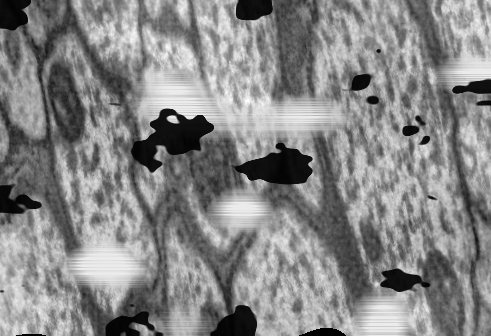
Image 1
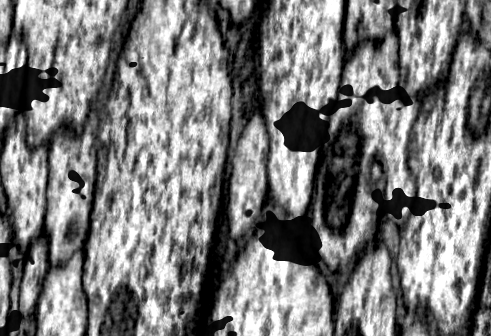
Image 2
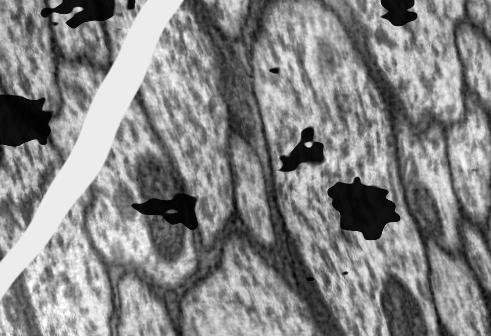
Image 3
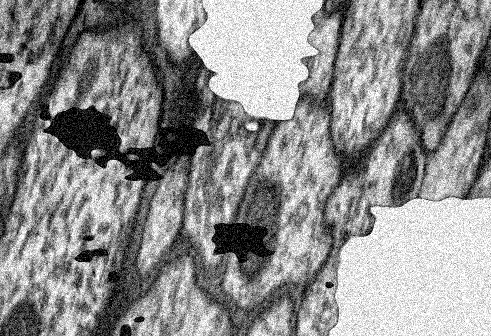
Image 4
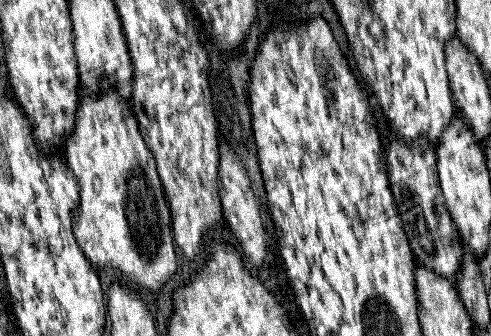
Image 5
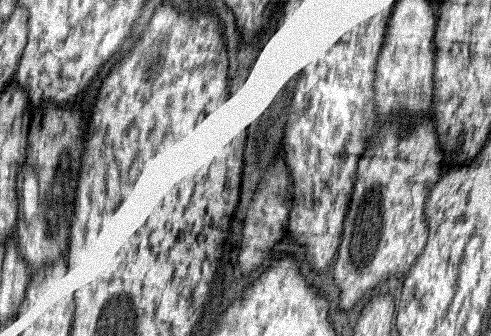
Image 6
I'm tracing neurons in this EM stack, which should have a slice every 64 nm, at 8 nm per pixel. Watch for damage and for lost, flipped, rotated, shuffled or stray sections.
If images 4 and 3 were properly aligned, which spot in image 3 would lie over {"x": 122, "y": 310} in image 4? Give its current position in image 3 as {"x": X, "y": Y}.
{"x": 298, "y": 297}

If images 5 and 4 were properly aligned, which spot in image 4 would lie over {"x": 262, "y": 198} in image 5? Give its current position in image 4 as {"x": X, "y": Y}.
{"x": 143, "y": 218}

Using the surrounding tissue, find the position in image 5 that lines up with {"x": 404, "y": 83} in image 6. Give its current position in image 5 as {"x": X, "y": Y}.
{"x": 103, "y": 76}

